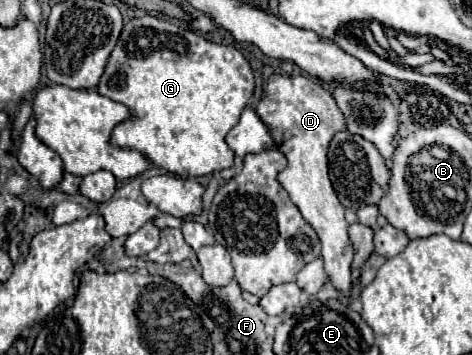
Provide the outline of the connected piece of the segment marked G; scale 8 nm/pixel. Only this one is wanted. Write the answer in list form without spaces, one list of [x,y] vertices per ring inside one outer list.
[[[145,16],[133,18],[123,26],[121,38],[109,56],[97,90],[135,112],[135,120],[127,120],[113,130],[115,146],[139,150],[155,166],[181,178],[197,178],[233,166],[235,152],[227,146],[225,136],[237,124],[241,110],[249,104],[255,92],[255,76],[247,58],[235,46],[215,44],[185,26]]]

